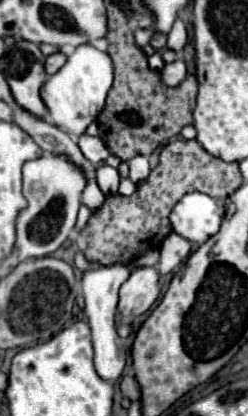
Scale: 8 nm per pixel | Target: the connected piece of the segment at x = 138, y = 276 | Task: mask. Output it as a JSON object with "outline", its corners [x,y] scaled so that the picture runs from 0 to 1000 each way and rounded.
{"outline":[[[609,639],[544,644],[480,697],[472,745],[504,764],[569,760],[625,731],[641,707],[649,707],[649,692],[641,692],[633,644],[609,644]]]}

